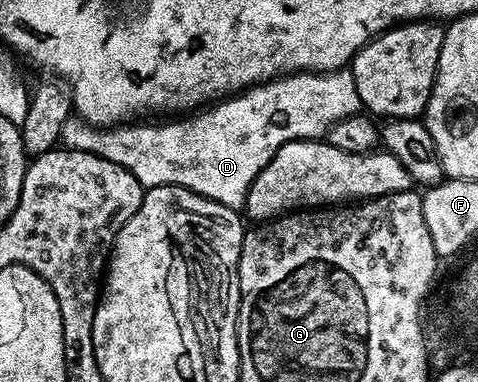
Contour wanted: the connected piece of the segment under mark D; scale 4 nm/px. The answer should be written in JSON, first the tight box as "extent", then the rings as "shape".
{"extent":[61,71,362,210],"shape":[[[353,71],[336,72],[295,72],[288,76],[279,76],[276,80],[267,80],[265,84],[256,84],[207,107],[195,120],[178,118],[175,124],[162,124],[157,128],[150,122],[126,122],[121,126],[95,126],[81,118],[71,118],[62,127],[61,143],[76,152],[91,152],[108,158],[124,166],[138,181],[143,189],[175,184],[220,202],[224,206],[238,210],[245,205],[246,195],[260,170],[284,146],[293,140],[316,140],[325,137],[330,127],[349,116],[359,115],[362,103],[360,94],[356,94],[356,78]]]}

